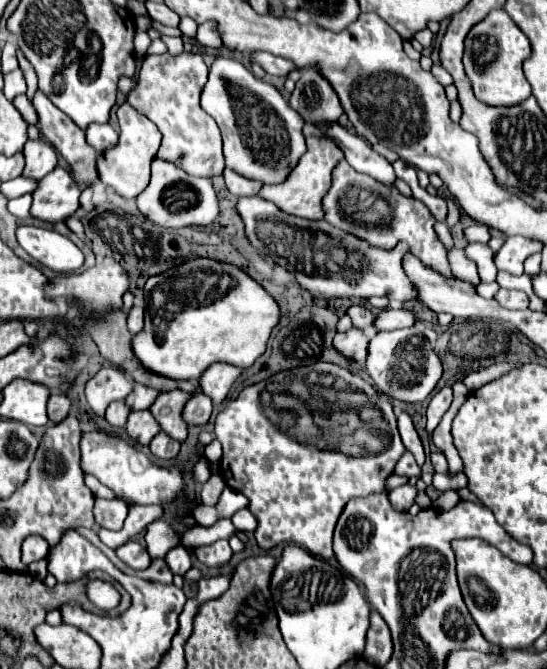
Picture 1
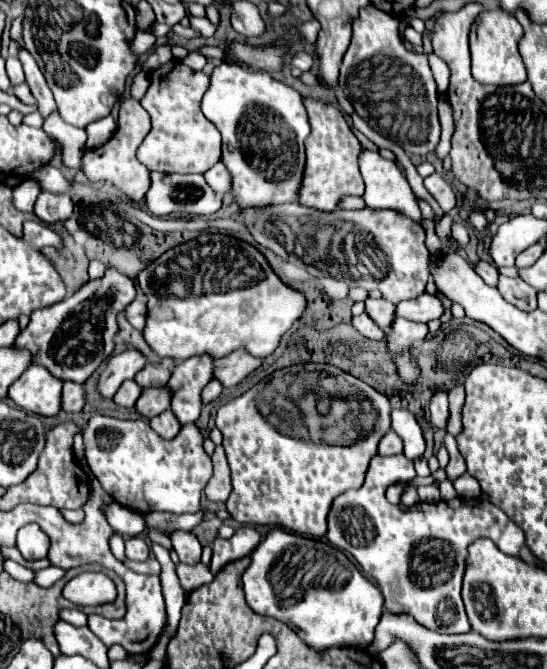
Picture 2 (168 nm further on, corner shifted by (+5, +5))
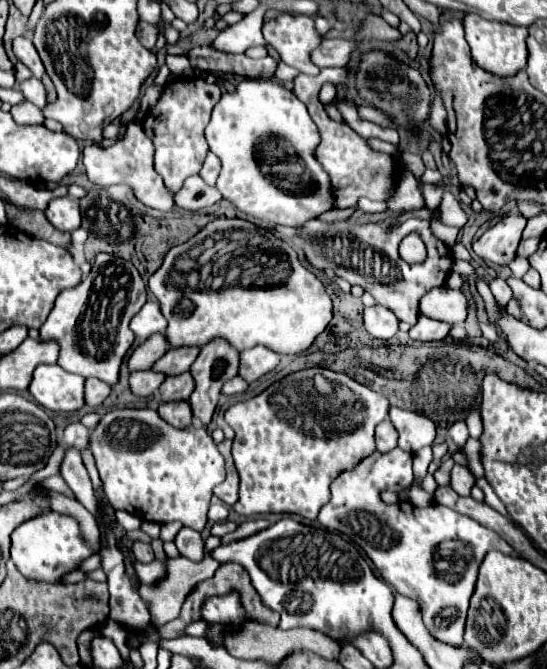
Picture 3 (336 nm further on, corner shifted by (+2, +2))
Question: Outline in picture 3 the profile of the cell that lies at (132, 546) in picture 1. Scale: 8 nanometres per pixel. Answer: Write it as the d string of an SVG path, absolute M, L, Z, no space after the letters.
M135 541L133 547L131 547L131 553L133 553L133 557L135 557L137 561L141 561L141 563L149 563L149 561L155 559L151 545L149 545L149 543L143 543L143 541Z

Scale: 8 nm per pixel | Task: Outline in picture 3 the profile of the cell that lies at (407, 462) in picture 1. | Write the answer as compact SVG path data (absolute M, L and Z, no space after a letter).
M383 421L381 427L377 427L375 439L377 439L377 451L379 453L387 453L387 451L397 447L397 431L389 421Z

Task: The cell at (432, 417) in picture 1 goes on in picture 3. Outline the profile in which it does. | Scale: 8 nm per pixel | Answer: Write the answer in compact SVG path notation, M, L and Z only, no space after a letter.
M455 421L451 427L449 427L449 437L457 443L457 447L461 449L465 445L465 441L469 439L467 435L467 425L463 421Z

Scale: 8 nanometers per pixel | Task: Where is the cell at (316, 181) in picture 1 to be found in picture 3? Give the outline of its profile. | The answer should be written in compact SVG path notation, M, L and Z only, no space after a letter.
M343 67L323 69L317 77L299 75L295 79L293 93L307 105L311 119L319 127L321 143L319 143L315 155L317 155L317 161L323 165L325 173L329 175L331 195L333 195L333 207L335 209L347 209L351 205L357 205L359 199L365 197L365 199L370 201L372 206L363 207L364 213L384 213L387 211L387 189L391 187L391 171L393 171L391 157L369 149L365 145L365 139L361 135L357 135L345 123L337 123L337 121L329 119L329 115L325 111L325 105L319 101L319 89L321 89L323 83L327 83L327 81L337 83L337 81L345 81L345 79L347 79L347 71Z

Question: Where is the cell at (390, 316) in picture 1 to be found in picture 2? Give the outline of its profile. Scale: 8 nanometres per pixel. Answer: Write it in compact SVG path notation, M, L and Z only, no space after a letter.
M422 294L414 300L404 300L396 306L396 316L408 318L414 322L430 322L434 318L440 318L444 314L442 300L438 294Z

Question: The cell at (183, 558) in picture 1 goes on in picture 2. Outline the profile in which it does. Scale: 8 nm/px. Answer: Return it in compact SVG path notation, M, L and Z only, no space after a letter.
M174 530L170 534L172 538L172 546L180 556L180 562L184 564L198 564L200 562L200 554L202 554L202 546L198 542L198 538L192 532L186 530Z

